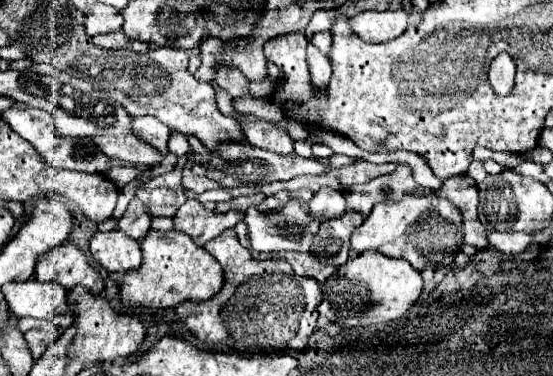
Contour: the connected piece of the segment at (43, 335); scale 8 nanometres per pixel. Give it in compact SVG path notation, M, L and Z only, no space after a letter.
M30 329L24 333L24 339L26 339L26 345L28 345L28 351L32 355L32 359L40 359L42 353L46 351L46 347L52 343L52 335L44 329Z

